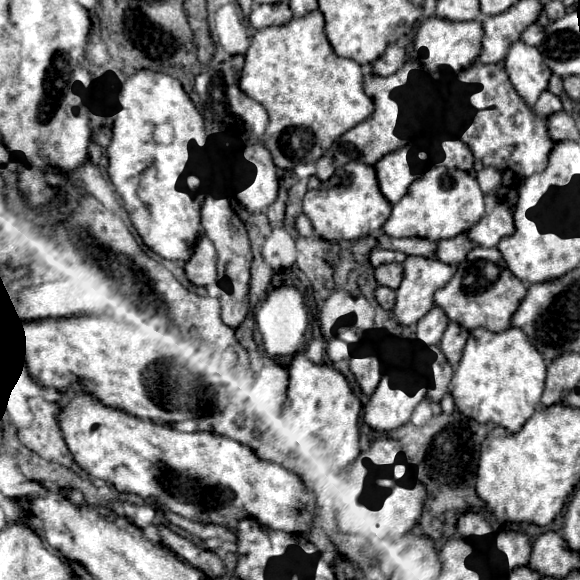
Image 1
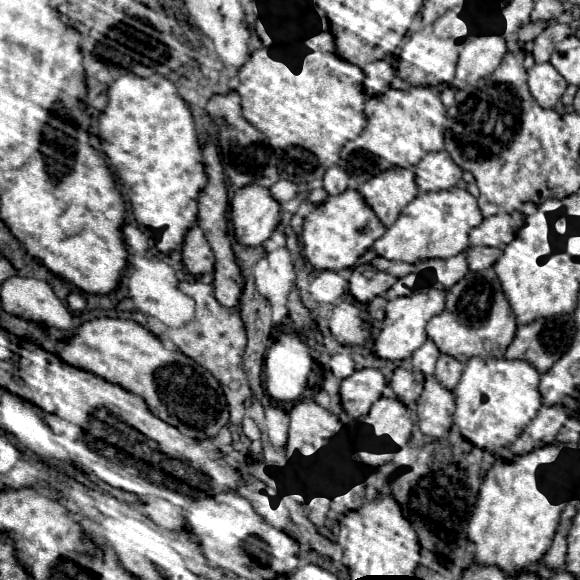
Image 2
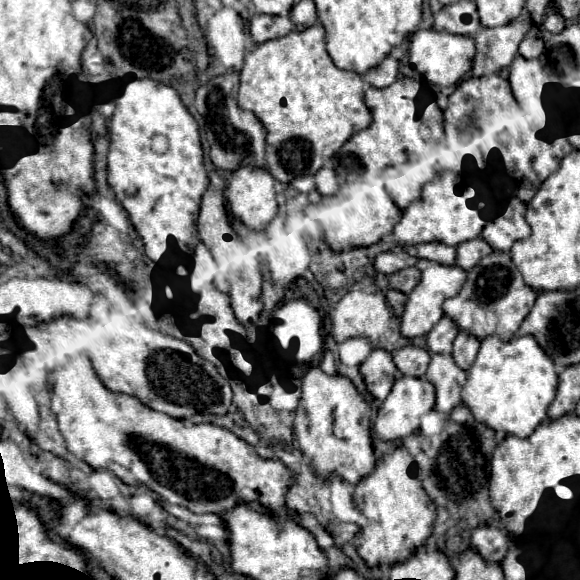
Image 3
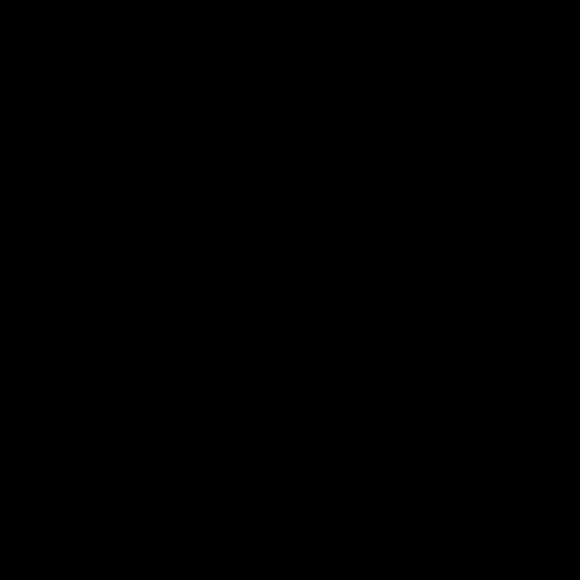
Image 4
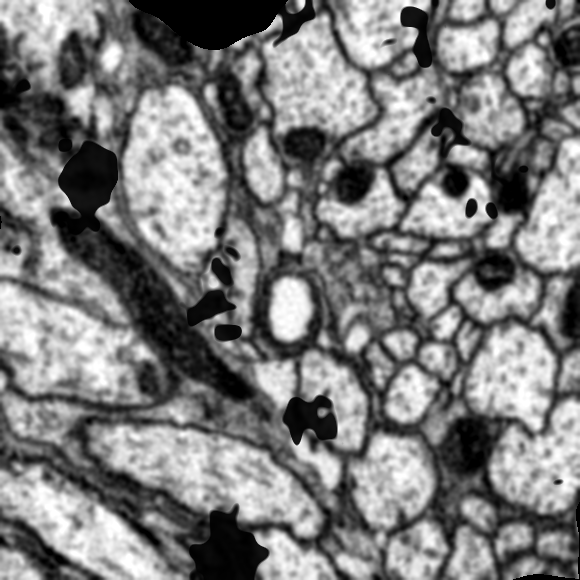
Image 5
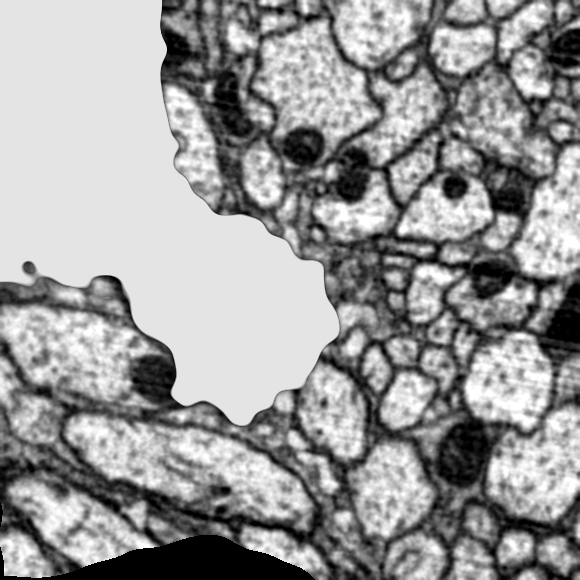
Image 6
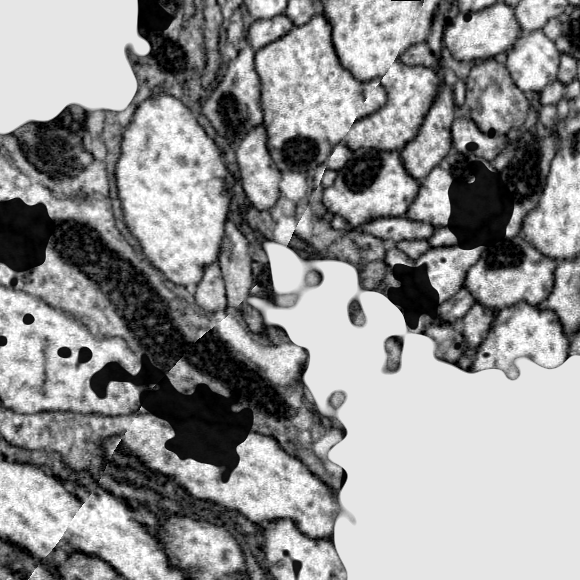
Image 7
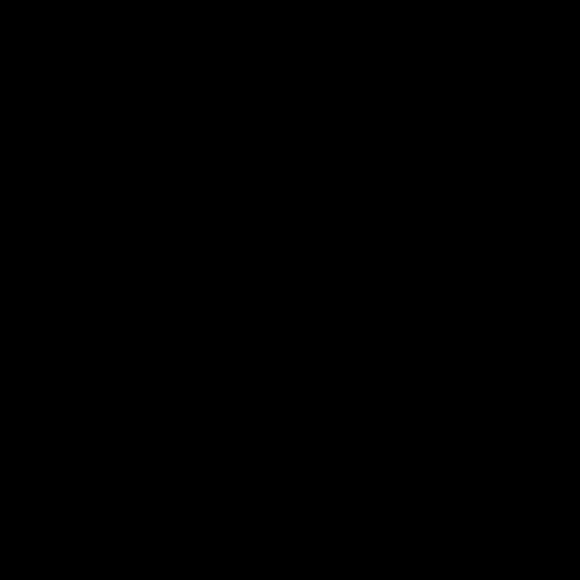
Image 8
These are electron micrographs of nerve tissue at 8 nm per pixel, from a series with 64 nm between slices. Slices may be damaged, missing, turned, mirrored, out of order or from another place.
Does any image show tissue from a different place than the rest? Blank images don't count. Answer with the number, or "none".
none

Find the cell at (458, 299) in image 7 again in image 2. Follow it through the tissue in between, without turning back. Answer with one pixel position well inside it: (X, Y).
(425, 359)

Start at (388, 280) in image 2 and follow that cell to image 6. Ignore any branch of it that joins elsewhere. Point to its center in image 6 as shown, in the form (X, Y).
(401, 261)

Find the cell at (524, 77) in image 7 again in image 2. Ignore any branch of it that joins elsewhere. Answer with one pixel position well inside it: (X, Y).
(547, 85)

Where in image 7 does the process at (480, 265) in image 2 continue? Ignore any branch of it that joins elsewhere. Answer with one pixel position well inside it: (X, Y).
(443, 237)

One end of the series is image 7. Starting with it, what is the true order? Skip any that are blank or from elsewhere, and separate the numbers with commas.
7, 5, 6, 1, 3, 2

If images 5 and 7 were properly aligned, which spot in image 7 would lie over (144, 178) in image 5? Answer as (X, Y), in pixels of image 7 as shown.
(138, 188)

